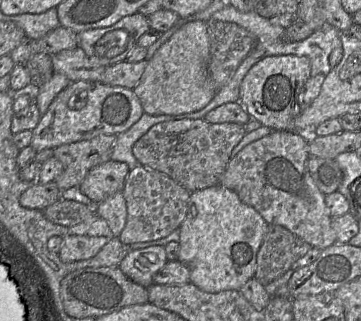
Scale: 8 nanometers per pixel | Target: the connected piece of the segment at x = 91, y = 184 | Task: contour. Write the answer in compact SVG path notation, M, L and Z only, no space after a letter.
M109 160L92 168L78 188L94 206L122 191L129 171L126 163Z

